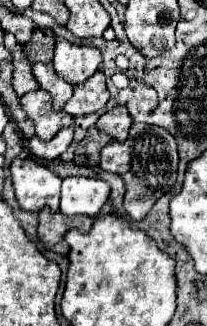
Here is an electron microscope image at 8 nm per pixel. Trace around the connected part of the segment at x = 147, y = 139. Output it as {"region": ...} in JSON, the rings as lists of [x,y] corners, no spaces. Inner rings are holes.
{"region":[[[132,123],[130,135],[124,143],[110,141],[102,149],[100,169],[108,173],[116,173],[126,183],[126,195],[124,195],[124,209],[134,221],[142,221],[146,213],[152,209],[154,201],[158,201],[162,195],[170,193],[176,183],[178,173],[178,147],[176,139],[158,125],[146,125],[146,123]]]}

